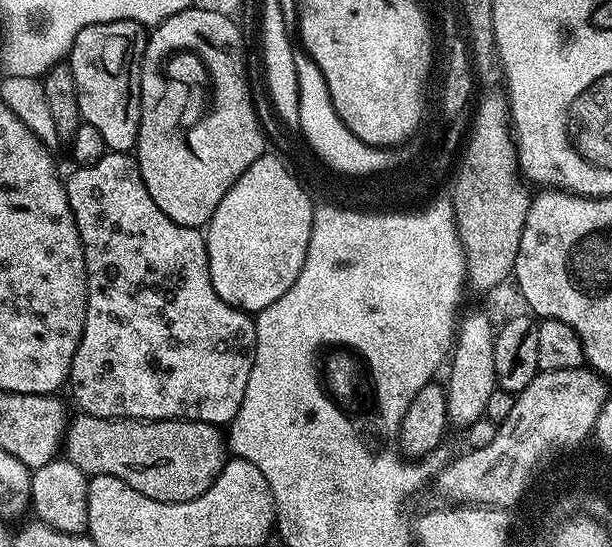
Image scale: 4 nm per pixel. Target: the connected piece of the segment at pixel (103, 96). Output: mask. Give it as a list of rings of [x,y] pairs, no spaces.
[[[114,20],[81,30],[69,53],[69,63],[79,91],[82,123],[96,128],[112,152],[130,153],[139,142],[139,65],[147,49],[147,38],[144,25],[134,24],[131,20]]]

